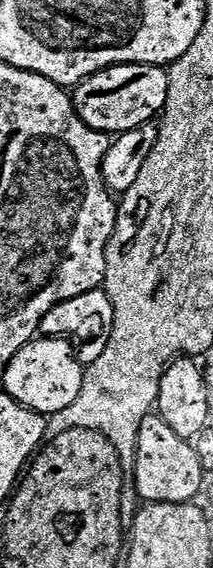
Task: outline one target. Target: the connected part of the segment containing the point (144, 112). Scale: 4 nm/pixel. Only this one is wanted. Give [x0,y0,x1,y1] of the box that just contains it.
[74,64,168,134]

